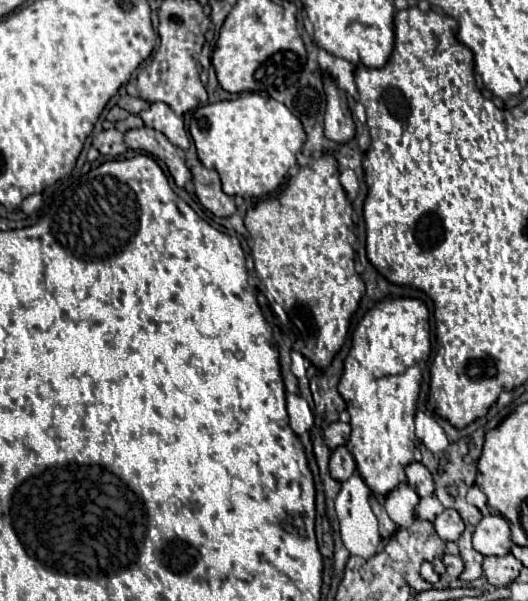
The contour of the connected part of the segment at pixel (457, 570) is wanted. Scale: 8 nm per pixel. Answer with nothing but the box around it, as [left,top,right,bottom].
[444,554,464,578]

